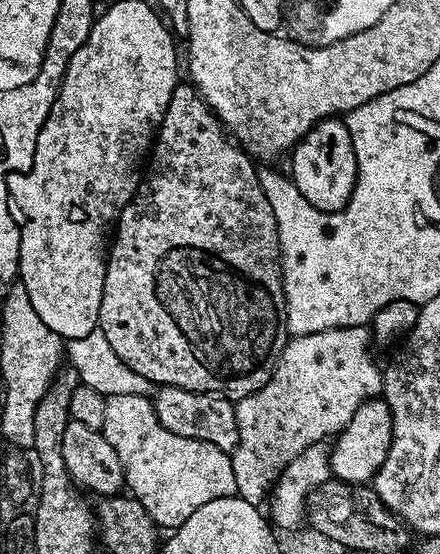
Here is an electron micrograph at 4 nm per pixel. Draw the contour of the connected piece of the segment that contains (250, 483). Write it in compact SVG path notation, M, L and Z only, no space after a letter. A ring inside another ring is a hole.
M367 326L339 327L338 329L326 329L322 333L310 333L309 335L298 335L289 338L288 344L284 347L282 357L276 366L276 372L272 374L270 381L266 381L266 385L262 389L250 393L245 399L241 399L236 403L238 445L235 451L231 452L231 459L234 467L234 478L237 482L235 494L239 498L245 499L248 503L263 504L263 499L265 502L266 496L271 492L276 480L280 478L280 473L284 470L285 465L290 461L294 461L294 457L298 457L298 453L302 453L302 449L310 449L310 445L324 443L339 435L347 423L354 417L354 413L358 413L358 409L368 399L375 399L383 392L384 376L382 374L382 367L381 364L378 365L372 360L372 347L374 348L374 340Z

